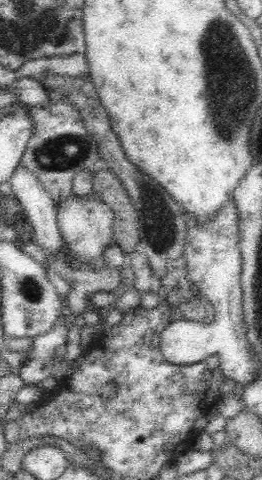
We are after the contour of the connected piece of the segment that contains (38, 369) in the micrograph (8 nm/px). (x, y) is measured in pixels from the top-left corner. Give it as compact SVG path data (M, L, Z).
M63 322L57 323L48 333L36 336L28 351L28 360L17 370L17 376L29 386L54 375L53 353L67 341L68 331Z

